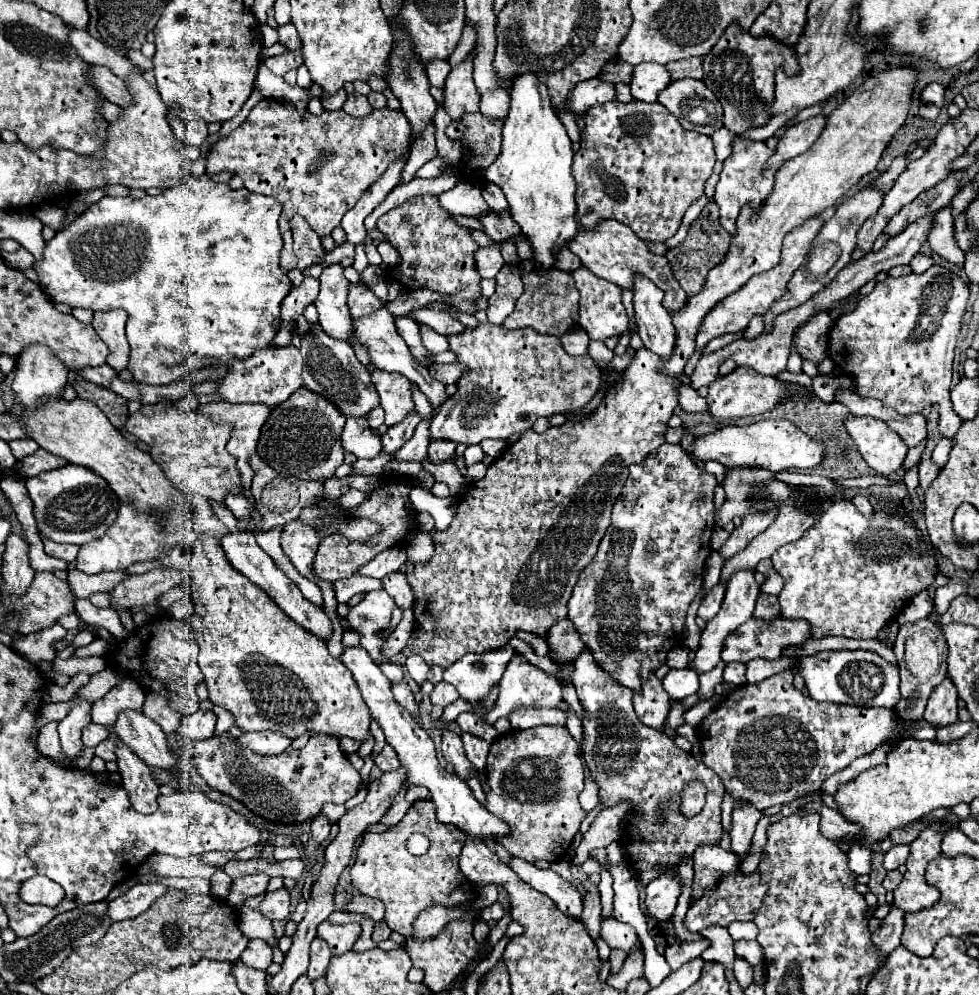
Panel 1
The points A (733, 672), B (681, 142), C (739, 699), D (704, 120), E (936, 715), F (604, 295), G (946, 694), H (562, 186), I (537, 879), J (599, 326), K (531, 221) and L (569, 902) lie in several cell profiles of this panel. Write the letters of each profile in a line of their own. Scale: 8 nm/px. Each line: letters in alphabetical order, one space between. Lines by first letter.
A
B
C
D
E G
F J
H K
I L

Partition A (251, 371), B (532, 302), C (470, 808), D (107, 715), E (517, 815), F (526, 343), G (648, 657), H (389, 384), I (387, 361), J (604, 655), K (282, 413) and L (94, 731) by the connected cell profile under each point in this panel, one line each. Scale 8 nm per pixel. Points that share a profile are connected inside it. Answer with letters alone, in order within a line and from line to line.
A
B
C
D
E
F
G J
H
I
K
L

